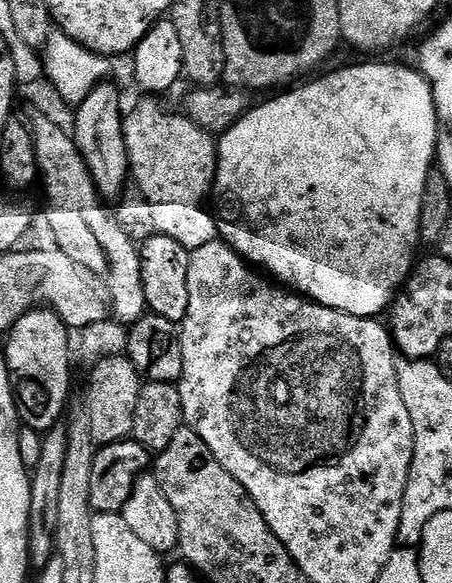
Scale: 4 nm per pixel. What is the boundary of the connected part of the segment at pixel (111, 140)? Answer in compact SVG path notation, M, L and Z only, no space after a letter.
M107 80L88 94L74 113L74 130L72 137L80 156L84 156L84 164L88 164L88 172L96 184L103 199L121 199L128 183L131 181L131 170L128 148L125 144L125 128L123 126L122 94Z

